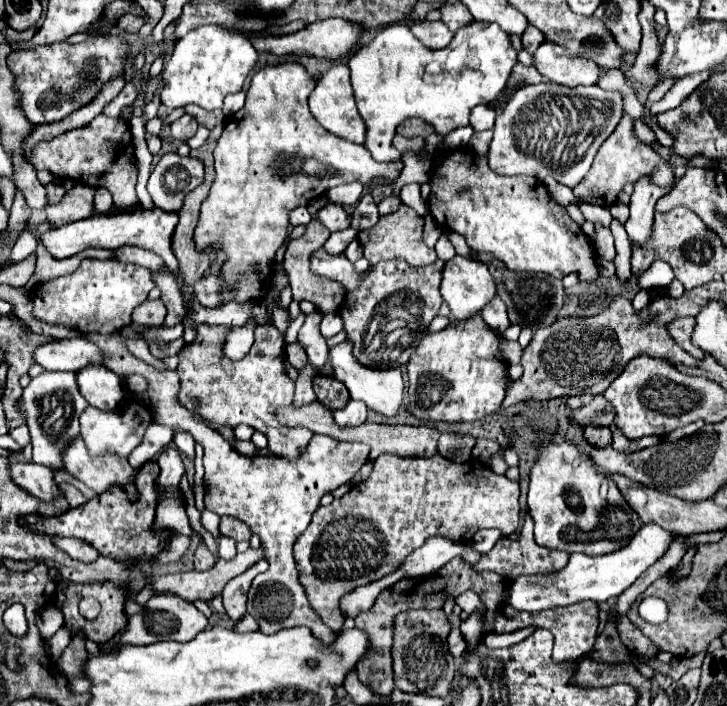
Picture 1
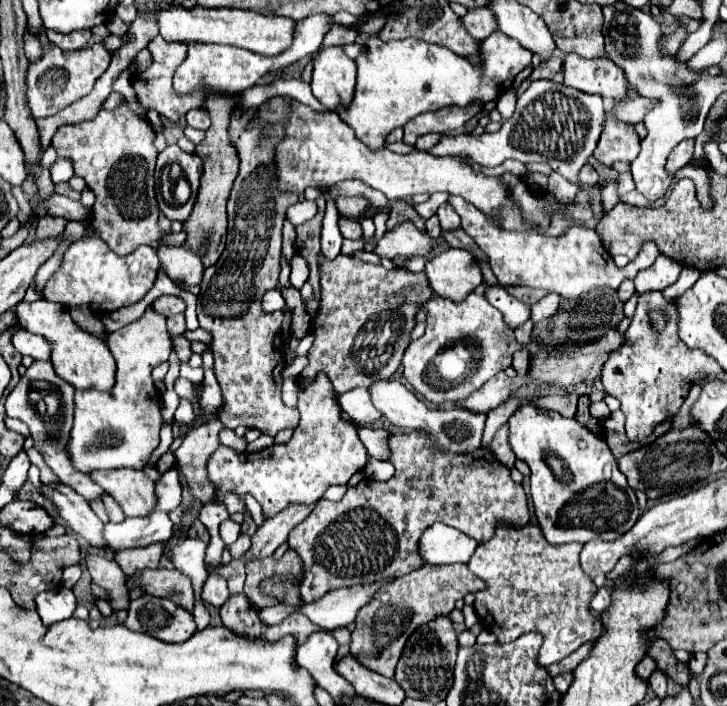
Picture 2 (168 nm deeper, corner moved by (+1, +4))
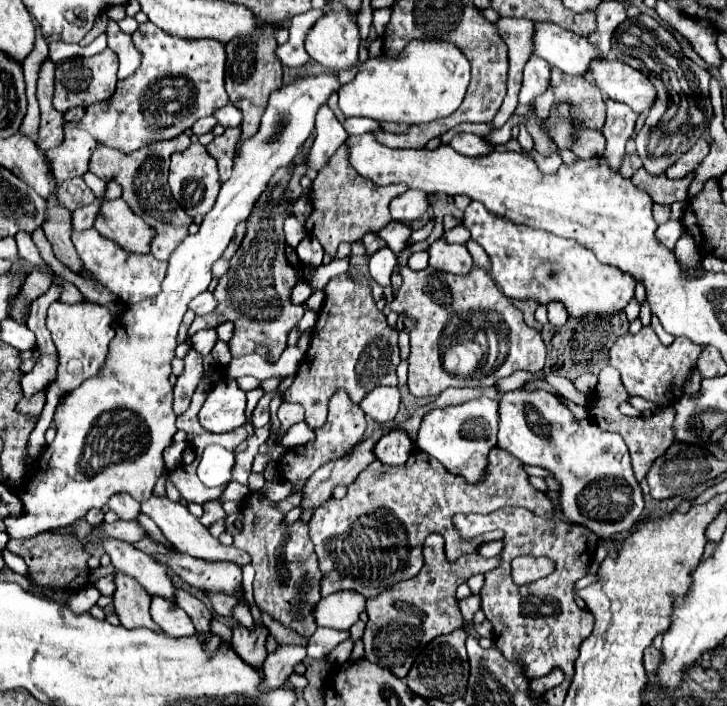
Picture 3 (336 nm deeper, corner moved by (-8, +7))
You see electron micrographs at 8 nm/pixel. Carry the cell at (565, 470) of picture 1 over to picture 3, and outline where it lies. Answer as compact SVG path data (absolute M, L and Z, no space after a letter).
M508 391L500 397L500 431L498 431L498 447L506 449L514 457L520 457L526 465L538 465L552 473L552 477L558 481L558 505L568 521L574 525L582 525L588 531L592 531L600 539L616 537L630 533L638 521L640 513L644 509L642 489L640 483L634 477L630 455L624 439L618 433L610 433L598 427L598 423L590 417L576 419L552 393L548 391Z

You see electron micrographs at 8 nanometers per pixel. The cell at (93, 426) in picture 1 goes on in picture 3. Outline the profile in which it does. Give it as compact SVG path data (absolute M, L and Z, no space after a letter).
M322 73L318 77L298 79L296 83L284 85L282 89L274 91L268 107L264 111L260 129L254 137L242 143L240 157L234 159L234 171L228 181L222 183L214 209L204 217L200 231L196 235L188 235L170 255L168 259L168 273L162 283L162 291L156 297L148 297L136 305L128 305L124 313L116 319L116 337L112 339L112 349L108 353L108 365L100 377L84 381L78 389L66 393L60 409L54 413L56 425L56 439L44 447L36 471L30 475L30 481L20 491L20 499L24 505L26 515L16 519L4 519L6 531L12 539L26 539L34 537L40 531L58 529L64 525L74 523L76 519L84 517L84 513L92 507L104 507L112 493L128 491L136 501L146 501L152 495L154 483L160 479L164 469L162 451L172 443L176 429L176 415L172 411L172 385L168 381L170 375L170 361L174 359L176 349L176 335L182 323L182 317L188 309L188 301L208 289L212 281L212 265L216 259L222 257L224 249L228 247L230 239L234 237L234 229L240 221L244 221L256 199L266 187L266 181L278 167L286 167L292 157L296 155L298 147L308 139L314 131L314 117L322 103L328 101L330 93L340 87L338 77L334 73Z

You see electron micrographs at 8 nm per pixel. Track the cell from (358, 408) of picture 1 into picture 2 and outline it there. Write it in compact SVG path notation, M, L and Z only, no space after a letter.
M353 388L339 396L341 408L349 414L349 418L357 424L371 424L379 420L383 414L371 404L369 388Z

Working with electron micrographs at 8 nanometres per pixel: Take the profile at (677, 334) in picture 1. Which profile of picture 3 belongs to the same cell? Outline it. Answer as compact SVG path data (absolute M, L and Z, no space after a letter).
M648 325L642 327L638 333L624 333L622 337L618 337L608 357L610 357L610 365L620 371L622 385L630 395L640 395L646 401L654 403L658 409L664 409L668 405L676 405L684 395L686 377L696 367L702 349L704 347L694 345L684 337L676 337L670 347L664 347L656 337L654 329Z

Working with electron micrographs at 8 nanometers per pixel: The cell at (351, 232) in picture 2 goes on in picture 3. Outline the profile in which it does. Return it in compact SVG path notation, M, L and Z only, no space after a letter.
M366 233L366 235L362 237L362 243L364 243L364 247L366 247L366 251L368 251L370 255L376 253L378 249L386 247L386 241L384 241L380 235L376 235L376 233Z

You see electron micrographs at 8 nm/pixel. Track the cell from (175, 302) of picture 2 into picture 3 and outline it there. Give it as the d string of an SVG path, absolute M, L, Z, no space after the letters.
M204 291L188 303L188 309L192 309L196 315L208 315L212 309L216 309L216 299L212 293Z

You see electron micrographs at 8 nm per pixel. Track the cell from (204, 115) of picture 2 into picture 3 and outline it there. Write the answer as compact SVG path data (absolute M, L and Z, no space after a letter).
M230 103L224 105L224 107L220 107L220 109L216 109L212 115L216 117L216 121L218 121L224 129L228 129L228 127L238 127L240 121L242 121L240 111L238 111L234 105L230 105Z

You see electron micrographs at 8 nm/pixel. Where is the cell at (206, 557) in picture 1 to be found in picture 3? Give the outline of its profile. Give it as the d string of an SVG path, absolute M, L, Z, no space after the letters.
M208 501L208 503L204 503L204 515L200 517L200 523L210 527L212 523L216 523L216 521L220 521L224 517L226 517L226 513L224 513L222 505L218 501Z

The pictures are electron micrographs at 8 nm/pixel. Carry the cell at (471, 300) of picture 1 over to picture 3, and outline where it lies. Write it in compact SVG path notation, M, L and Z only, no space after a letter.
M438 239L428 247L428 253L430 253L430 267L436 271L466 277L476 267L464 245L448 245L446 241Z

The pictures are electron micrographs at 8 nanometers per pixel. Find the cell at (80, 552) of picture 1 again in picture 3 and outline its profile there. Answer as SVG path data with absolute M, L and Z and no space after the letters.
M114 571L114 585L114 607L120 623L124 627L150 627L152 631L160 631L160 627L150 617L148 609L152 597L148 597L146 589L132 577L126 577L118 571Z

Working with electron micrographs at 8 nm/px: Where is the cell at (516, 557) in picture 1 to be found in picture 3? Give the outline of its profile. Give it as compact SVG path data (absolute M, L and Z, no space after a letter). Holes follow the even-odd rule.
M504 507L488 515L458 514L454 517L454 525L466 540L492 529L504 531L500 567L484 575L486 581L480 591L482 611L494 627L494 645L506 657L524 661L524 669L530 679L546 675L552 667L560 667L570 679L574 669L574 651L580 649L580 643L592 633L594 625L592 613L582 611L576 605L574 585L580 577L588 573L590 561L594 557L594 547L598 545L598 537L594 537L594 533L588 533L588 529L580 529L580 525L572 525L570 521L564 521L560 517L542 519L528 509L518 507ZM520 555L548 557L556 563L556 569L548 577L534 583L516 585L514 581L510 581L510 561Z

